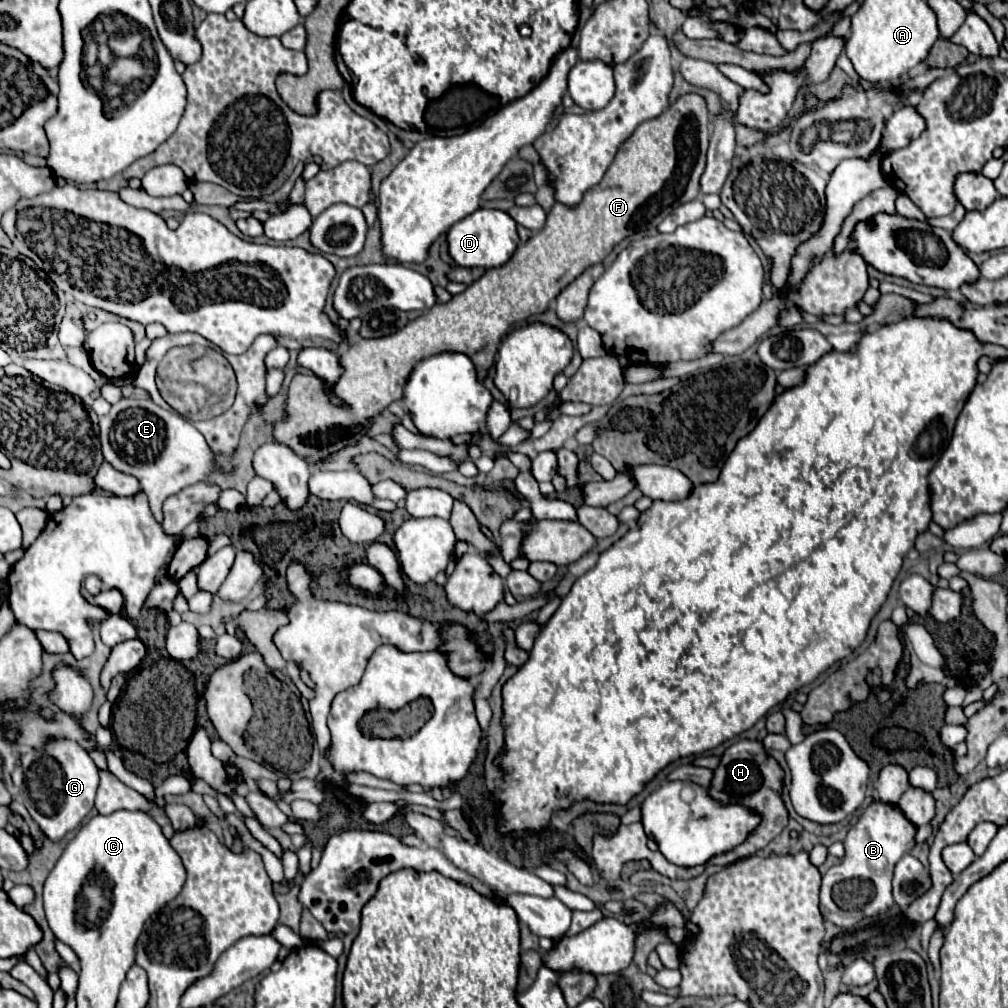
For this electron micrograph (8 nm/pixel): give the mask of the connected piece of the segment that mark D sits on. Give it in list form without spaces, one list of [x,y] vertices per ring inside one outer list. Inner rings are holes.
[[[477,208],[473,214],[465,216],[461,222],[455,222],[447,232],[449,256],[463,268],[469,268],[469,266],[495,268],[495,266],[501,266],[511,258],[517,244],[519,244],[517,224],[503,210]]]

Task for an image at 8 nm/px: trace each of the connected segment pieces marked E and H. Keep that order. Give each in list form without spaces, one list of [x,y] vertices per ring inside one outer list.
[[[151,398],[119,400],[107,416],[99,418],[99,428],[105,460],[115,470],[125,470],[125,474],[133,474],[141,482],[141,490],[149,496],[153,516],[159,522],[163,522],[161,504],[167,496],[207,480],[215,470],[221,470],[203,434],[181,414],[163,410]]]
[[[739,740],[725,750],[719,766],[713,770],[711,786],[707,788],[707,792],[713,800],[717,800],[721,804],[741,804],[741,806],[749,808],[753,814],[761,816],[761,822],[759,822],[757,830],[753,830],[753,834],[749,834],[749,838],[745,838],[745,842],[741,846],[735,846],[733,850],[729,850],[725,854],[713,856],[707,864],[727,866],[747,854],[757,852],[759,848],[765,848],[775,836],[779,836],[783,832],[783,828],[787,826],[787,820],[789,820],[789,812],[781,798],[783,778],[785,776],[783,776],[781,766],[777,764],[775,758],[767,756],[767,752],[759,740]]]

